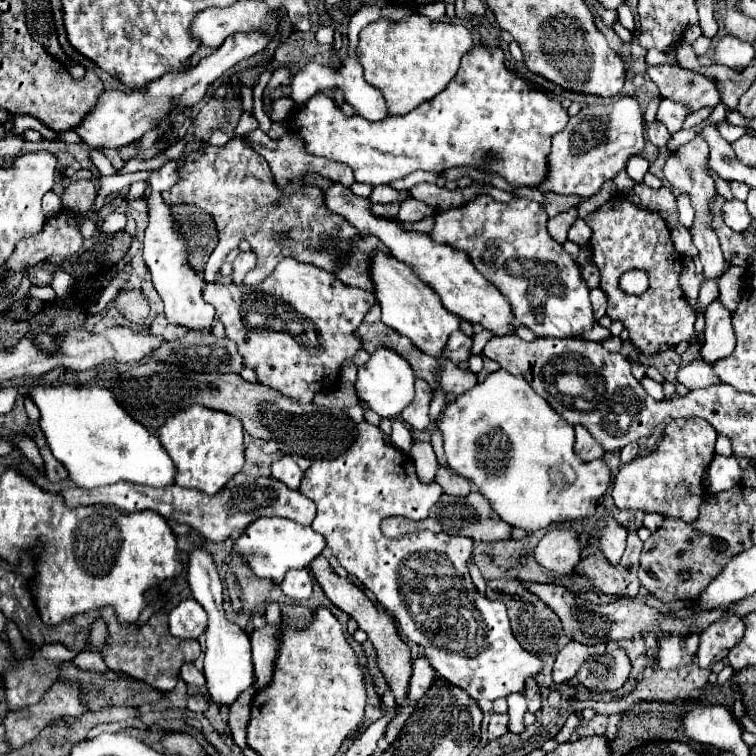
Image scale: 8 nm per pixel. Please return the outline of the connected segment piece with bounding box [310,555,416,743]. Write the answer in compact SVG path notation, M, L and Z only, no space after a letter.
M322 555L316 557L316 559L312 561L310 569L312 569L312 573L316 575L316 579L318 579L320 587L324 589L326 597L328 597L336 607L340 607L344 613L348 613L350 617L356 619L358 627L368 633L368 639L372 641L372 645L374 645L374 649L376 649L378 669L382 671L386 683L388 683L388 687L392 689L394 699L396 699L396 711L398 711L398 713L396 713L396 719L388 725L388 731L386 731L386 739L388 743L392 743L392 741L398 737L398 733L400 733L402 725L406 723L408 715L410 715L410 713L414 711L414 707L416 707L416 703L412 703L412 701L408 699L408 683L410 683L410 675L412 675L410 647L400 639L398 629L396 629L396 625L394 625L394 619L392 619L384 609L378 611L376 605L366 597L366 593L364 593L358 585L354 585L352 579L348 579L348 577L346 577L346 579L344 579L344 577L338 577L338 575L334 573L334 569L330 567L330 563L328 563L326 557L322 557Z

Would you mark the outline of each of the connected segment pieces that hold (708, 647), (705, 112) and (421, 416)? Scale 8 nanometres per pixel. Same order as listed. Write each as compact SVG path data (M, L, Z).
M726 615L720 619L720 623L712 623L704 635L700 635L700 647L696 653L698 667L710 667L720 651L732 649L736 643L740 643L744 629L746 627L738 615Z
M706 107L706 109L702 109L702 111L698 111L698 113L694 113L694 115L690 115L686 118L682 129L690 129L704 121L704 119L708 119L710 115L712 115L712 111L714 111L714 107Z
M422 379L416 381L416 395L412 399L412 403L400 413L402 421L408 423L412 429L420 429L424 431L428 425L428 407L432 401L432 393L428 389L428 383L424 383Z

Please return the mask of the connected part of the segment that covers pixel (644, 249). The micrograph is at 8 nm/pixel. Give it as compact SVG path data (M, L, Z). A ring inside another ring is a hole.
M624 193L616 195L622 197L612 197L596 213L584 217L592 229L592 263L600 269L600 289L608 297L606 315L612 321L624 323L632 345L644 355L656 355L680 343L690 343L694 339L696 313L684 299L678 283L684 263L674 249L668 225L660 213L634 205ZM646 233L650 233L650 237ZM628 269L640 269L650 275L650 289L646 293L628 295L620 289L620 277Z

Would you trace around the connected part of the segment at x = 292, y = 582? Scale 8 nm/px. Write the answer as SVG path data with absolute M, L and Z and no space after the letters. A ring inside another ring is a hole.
M308 569L288 571L288 575L280 583L280 587L286 597L290 597L294 601L306 601L312 595L312 579L310 579Z

